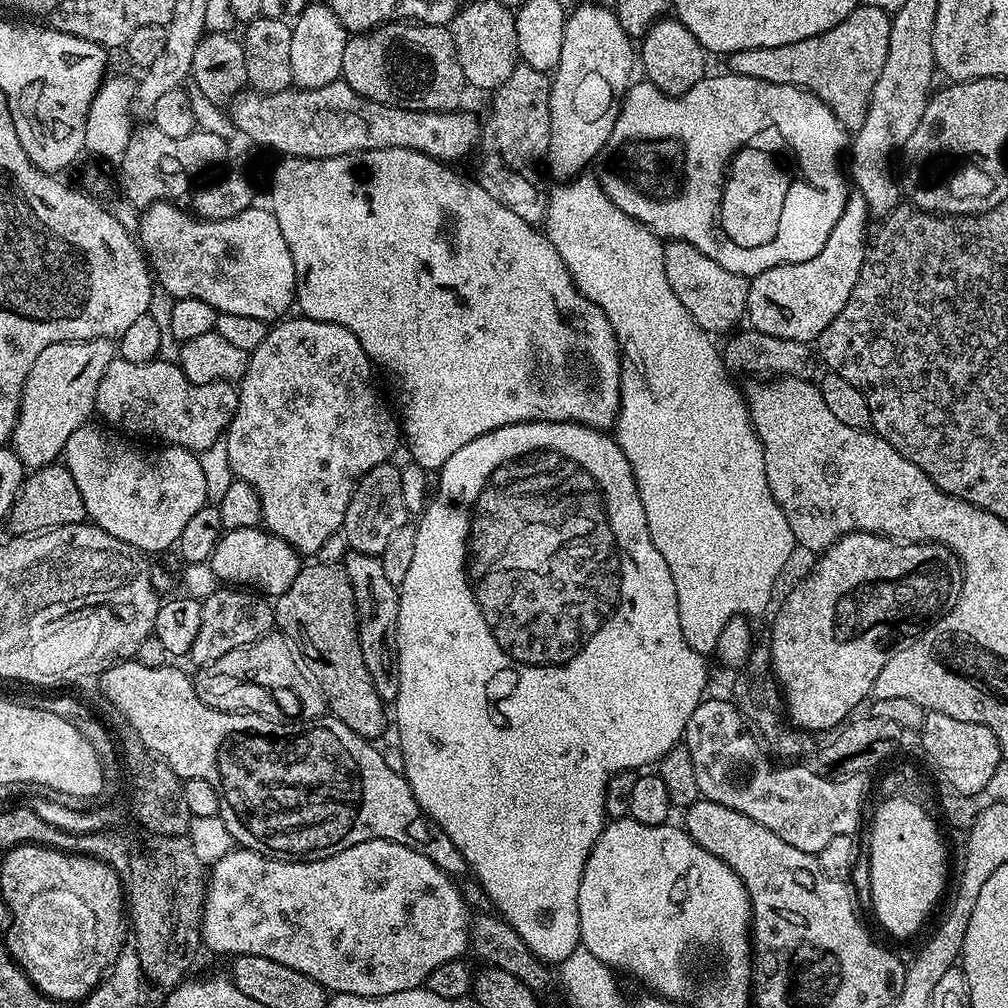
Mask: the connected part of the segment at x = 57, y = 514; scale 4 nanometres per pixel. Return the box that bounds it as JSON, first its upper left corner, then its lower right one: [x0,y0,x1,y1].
[6,462,87,536]

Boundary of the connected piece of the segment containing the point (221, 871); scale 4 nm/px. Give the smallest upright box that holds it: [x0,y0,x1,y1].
[200,840,470,996]

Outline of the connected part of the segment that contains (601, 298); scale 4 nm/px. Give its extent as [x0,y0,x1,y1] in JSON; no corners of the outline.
[542,174,796,653]

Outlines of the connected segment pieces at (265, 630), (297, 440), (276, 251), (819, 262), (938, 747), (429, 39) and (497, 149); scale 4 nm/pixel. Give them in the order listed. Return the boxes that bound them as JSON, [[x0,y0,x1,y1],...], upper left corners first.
[[190,586,275,666],[222,318,402,554],[138,200,296,322],[745,194,870,345],[918,712,1002,797],[340,22,466,112],[486,63,550,174]]

